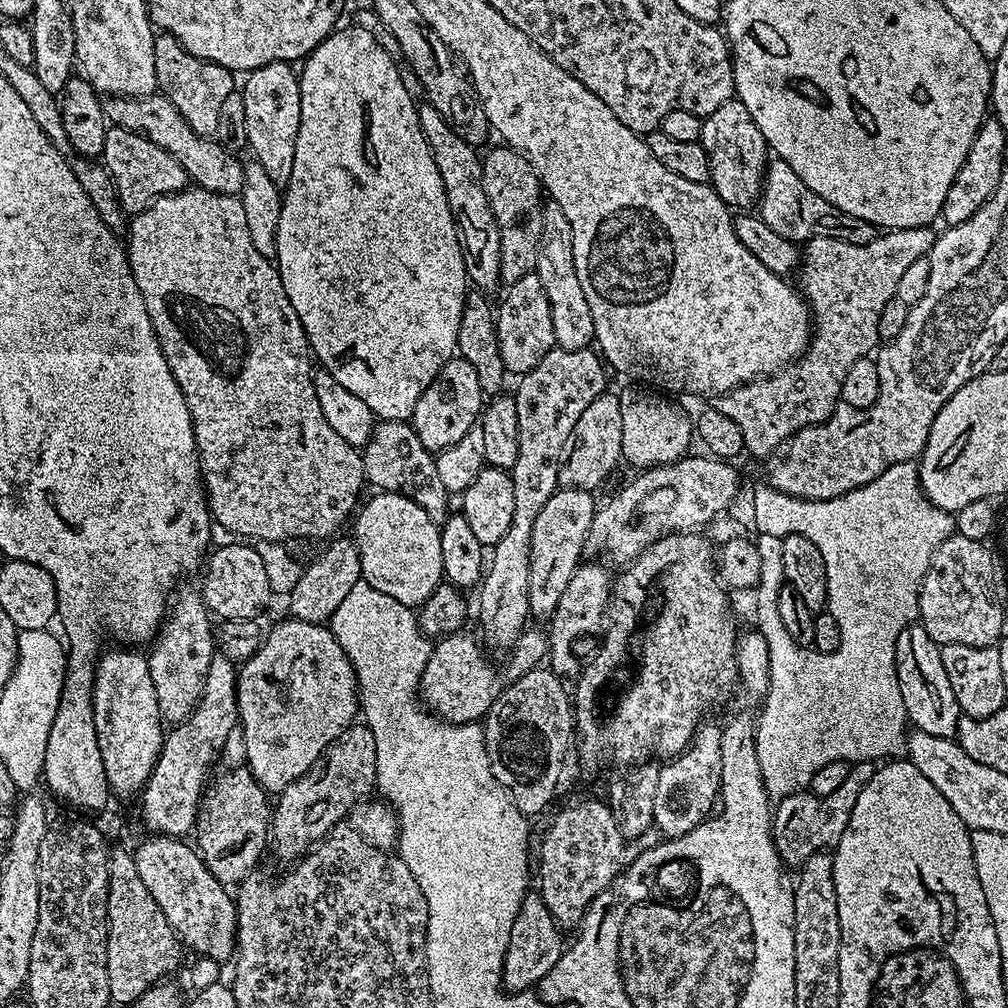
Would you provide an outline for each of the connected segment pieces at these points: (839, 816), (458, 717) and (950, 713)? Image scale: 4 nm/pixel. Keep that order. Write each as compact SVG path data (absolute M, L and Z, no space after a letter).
M870 760L853 763L846 774L846 782L834 790L834 794L814 796L811 791L795 792L782 798L772 813L772 841L778 850L781 861L785 865L799 866L814 854L831 849L842 838L846 826L850 822L850 814L854 810L854 802L858 802L858 794L874 778L877 765Z
M461 630L451 636L437 639L426 664L426 670L420 676L418 695L426 705L427 711L442 720L447 720L449 724L475 724L483 721L502 691L500 676L496 673L495 666L484 657L485 649L481 641L477 637L476 641L474 637L467 636L466 633L467 631Z
M907 624L902 634L898 634L896 673L898 690L902 694L902 702L911 727L917 732L934 734L934 738L950 740L955 737L962 713L958 698L954 698L954 690L950 687L950 678L946 678L946 666L942 666L940 650L941 645L936 644L930 634L926 634L923 624Z

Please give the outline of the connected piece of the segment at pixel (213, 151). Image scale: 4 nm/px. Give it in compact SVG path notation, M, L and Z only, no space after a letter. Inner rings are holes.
M159 94L129 97L105 95L102 103L104 105L104 118L109 125L137 132L142 138L154 142L154 146L165 148L178 162L178 166L182 166L182 170L186 170L189 181L195 187L205 188L211 192L226 194L227 196L239 196L244 177L244 164L242 160L239 160L241 157L228 152L215 138L198 135L186 122L186 118L182 118L182 114L178 114L178 106L174 106L174 102L170 102L170 98Z

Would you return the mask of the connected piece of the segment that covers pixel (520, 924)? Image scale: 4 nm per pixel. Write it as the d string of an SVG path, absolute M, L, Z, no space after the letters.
M539 894L525 895L519 914L510 926L510 938L504 955L502 983L509 993L526 992L535 989L558 962L566 947L565 933L542 902Z

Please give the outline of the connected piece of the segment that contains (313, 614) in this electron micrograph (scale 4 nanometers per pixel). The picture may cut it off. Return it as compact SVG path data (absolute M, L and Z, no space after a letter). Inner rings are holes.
M333 539L328 549L317 560L312 560L301 571L298 582L287 593L288 608L295 619L306 623L327 625L331 621L334 610L342 606L346 594L354 590L356 584L362 580L362 558L358 554L355 539Z

